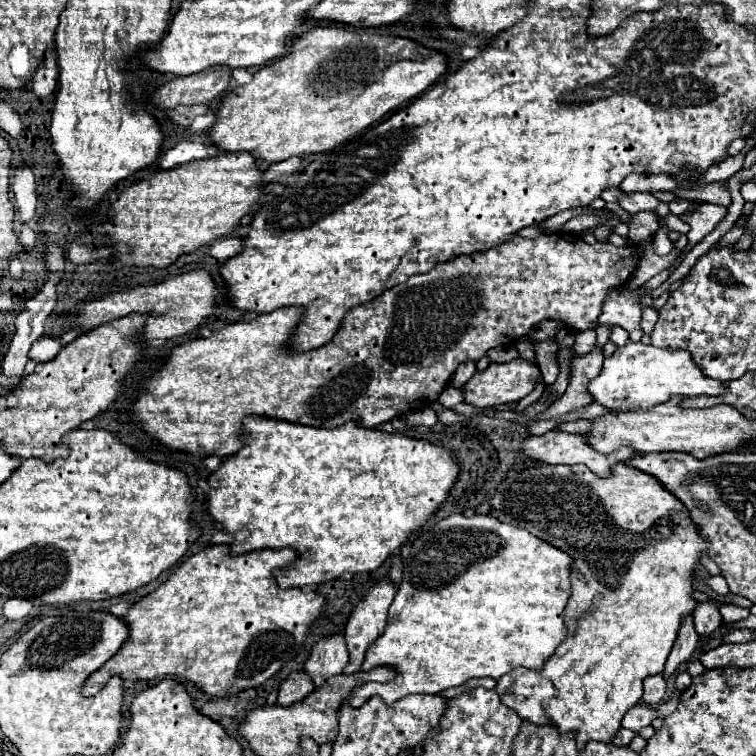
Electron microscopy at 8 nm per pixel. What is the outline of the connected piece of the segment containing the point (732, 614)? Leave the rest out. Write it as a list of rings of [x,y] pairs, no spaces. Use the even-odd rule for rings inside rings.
[[[723,605],[721,609],[721,617],[725,623],[735,623],[735,621],[743,621],[749,617],[749,609],[743,609],[743,607],[737,607],[737,605]]]

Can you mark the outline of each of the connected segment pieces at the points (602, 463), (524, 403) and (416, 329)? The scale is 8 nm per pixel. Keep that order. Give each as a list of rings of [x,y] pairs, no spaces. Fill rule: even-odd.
[[[551,429],[547,431],[545,435],[541,437],[529,437],[525,443],[523,443],[523,451],[527,457],[531,459],[537,459],[537,461],[543,461],[543,463],[549,463],[549,465],[559,465],[559,463],[565,463],[565,465],[577,465],[577,463],[583,463],[587,465],[595,475],[599,477],[611,477],[611,467],[615,463],[627,463],[631,461],[633,457],[637,457],[639,453],[633,451],[631,447],[621,447],[617,453],[613,455],[603,455],[599,451],[595,451],[591,447],[591,443],[587,441],[587,435],[571,435],[571,433],[565,433],[565,431],[557,431],[557,429]]]
[[[541,379],[541,381],[538,381],[537,385],[535,386],[535,389],[527,397],[524,397],[517,403],[515,411],[521,412],[526,407],[528,407],[530,404],[539,400],[539,398],[541,397],[544,391],[544,386],[545,386],[545,383],[543,379]]]
[[[545,233],[537,239],[523,239],[519,235],[513,235],[509,241],[491,247],[487,251],[475,251],[471,255],[461,255],[455,257],[447,263],[435,265],[429,273],[423,275],[413,275],[411,279],[407,279],[401,285],[391,287],[389,291],[383,291],[379,297],[375,297],[369,303],[363,303],[359,307],[353,307],[345,319],[341,329],[337,331],[337,335],[323,347],[319,349],[311,349],[311,351],[289,351],[289,343],[295,335],[295,329],[299,325],[299,321],[303,319],[303,307],[281,307],[273,313],[265,313],[259,315],[257,319],[249,319],[249,321],[237,321],[231,325],[225,325],[223,329],[215,331],[211,337],[207,339],[195,339],[189,341],[187,345],[175,347],[169,361],[161,367],[161,371],[157,371],[143,387],[143,393],[139,395],[137,403],[133,405],[133,419],[151,435],[155,435],[163,445],[167,445],[169,449],[175,451],[189,451],[193,455],[201,455],[201,457],[209,457],[209,455],[219,455],[219,457],[227,457],[231,455],[231,437],[239,437],[241,435],[241,421],[245,415],[265,415],[265,417],[275,417],[275,419],[285,419],[285,421],[293,421],[293,423],[301,423],[301,425],[311,425],[311,427],[337,427],[343,425],[347,421],[357,421],[363,427],[377,427],[385,421],[391,421],[397,415],[409,413],[419,405],[433,405],[439,395],[445,391],[449,379],[453,377],[455,369],[465,363],[465,361],[479,361],[489,349],[505,345],[505,343],[515,343],[521,337],[529,335],[531,329],[535,329],[537,325],[545,323],[545,321],[559,321],[565,327],[573,329],[573,331],[585,331],[585,329],[593,329],[599,327],[597,319],[601,315],[603,303],[607,301],[607,297],[611,295],[611,291],[623,289],[627,285],[627,279],[631,277],[631,273],[639,267],[639,249],[635,245],[623,245],[623,247],[615,247],[607,241],[597,241],[595,245],[585,243],[583,239],[567,239],[559,233]]]

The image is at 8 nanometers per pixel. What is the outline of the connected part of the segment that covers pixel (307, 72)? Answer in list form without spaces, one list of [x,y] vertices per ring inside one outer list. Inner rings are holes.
[[[315,27],[295,39],[289,55],[263,65],[249,85],[239,85],[223,97],[217,123],[209,129],[209,135],[223,151],[249,151],[265,161],[283,161],[293,155],[329,151],[381,121],[405,101],[419,97],[447,73],[447,63],[447,55],[423,47],[413,39],[339,27]]]

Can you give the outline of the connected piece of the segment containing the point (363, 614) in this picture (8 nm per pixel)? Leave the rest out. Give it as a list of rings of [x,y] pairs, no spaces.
[[[389,579],[379,581],[367,597],[353,609],[349,623],[345,627],[345,643],[349,649],[349,663],[345,667],[345,675],[357,673],[365,661],[365,653],[375,639],[381,637],[387,625],[387,611],[393,603],[397,589]]]

